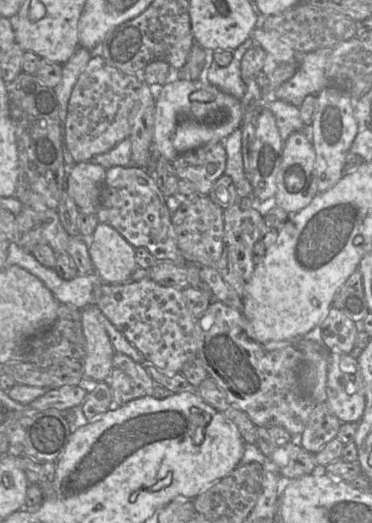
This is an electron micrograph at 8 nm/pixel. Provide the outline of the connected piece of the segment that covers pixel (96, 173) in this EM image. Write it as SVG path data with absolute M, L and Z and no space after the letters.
M91 162L75 163L67 171L66 190L79 212L96 214L106 169Z

